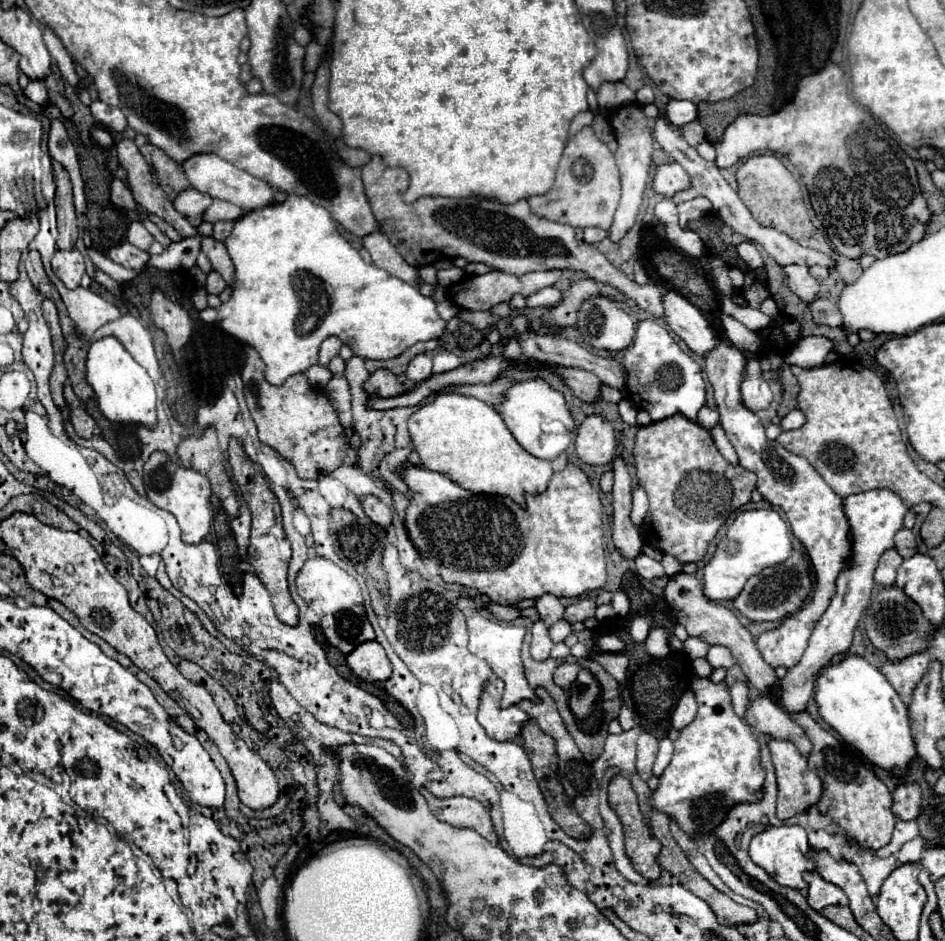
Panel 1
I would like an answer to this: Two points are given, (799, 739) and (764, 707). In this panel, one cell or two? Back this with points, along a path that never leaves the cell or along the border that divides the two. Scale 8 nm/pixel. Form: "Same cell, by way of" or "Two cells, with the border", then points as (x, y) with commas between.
Same cell, by way of (783, 724)

